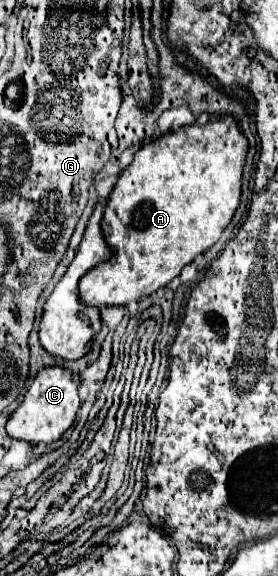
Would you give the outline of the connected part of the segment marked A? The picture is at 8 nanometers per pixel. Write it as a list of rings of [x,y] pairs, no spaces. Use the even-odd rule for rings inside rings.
[[[233,115],[207,121],[205,125],[195,121],[187,129],[175,129],[175,133],[163,133],[163,137],[143,143],[109,195],[101,227],[113,255],[111,261],[93,267],[79,281],[83,303],[95,307],[127,305],[143,295],[151,295],[175,279],[199,253],[215,245],[241,201],[241,175],[247,149],[249,141]]]

